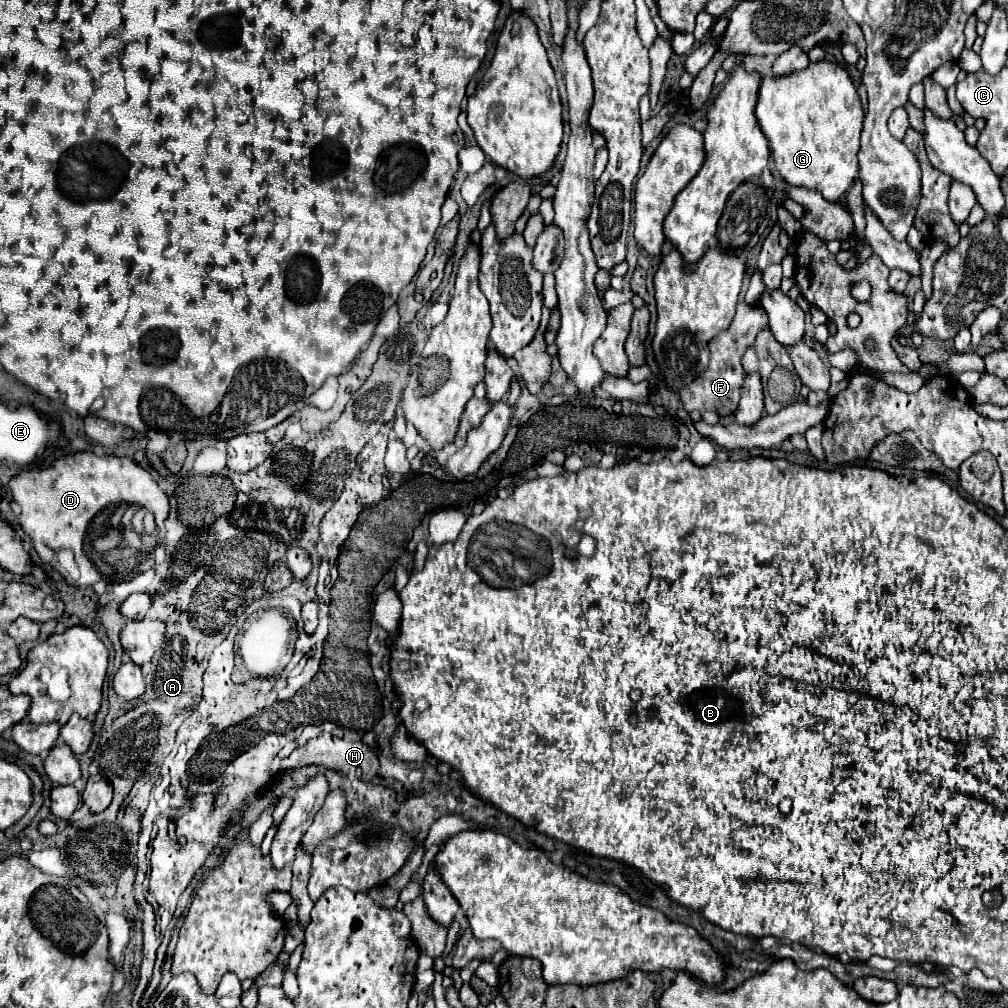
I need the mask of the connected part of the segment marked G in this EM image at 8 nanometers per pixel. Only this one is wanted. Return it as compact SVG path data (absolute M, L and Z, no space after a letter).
M823 59L809 63L809 67L801 69L801 73L789 73L789 77L765 75L761 77L755 117L769 141L775 169L783 175L783 179L789 185L819 191L827 201L839 201L857 177L859 135L863 125L863 107L849 73L837 63Z

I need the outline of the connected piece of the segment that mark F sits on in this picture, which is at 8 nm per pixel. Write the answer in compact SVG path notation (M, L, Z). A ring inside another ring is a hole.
M741 301L737 305L737 315L733 319L733 327L729 331L719 333L711 343L709 343L709 351L711 351L711 361L709 361L709 369L705 373L699 375L699 379L681 389L681 401L687 413L691 411L715 411L721 417L723 415L733 415L737 409L737 401L741 399L741 385L747 377L745 367L741 363L745 351L755 343L757 335L769 327L769 317L765 313L765 309L759 303L747 303Z

